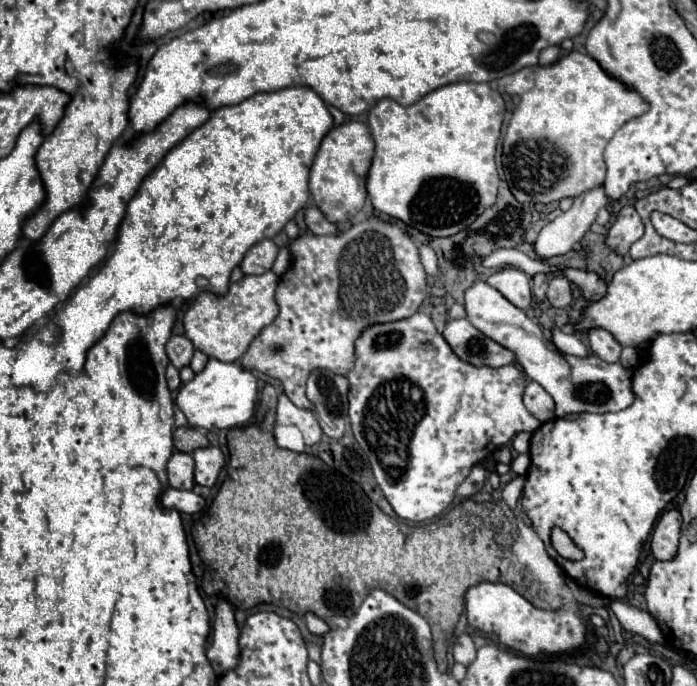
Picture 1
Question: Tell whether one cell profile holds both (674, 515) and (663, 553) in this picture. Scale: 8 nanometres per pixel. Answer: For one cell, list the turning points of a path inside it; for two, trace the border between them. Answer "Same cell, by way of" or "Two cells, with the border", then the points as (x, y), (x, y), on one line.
Same cell, by way of (657, 539), (660, 553)

